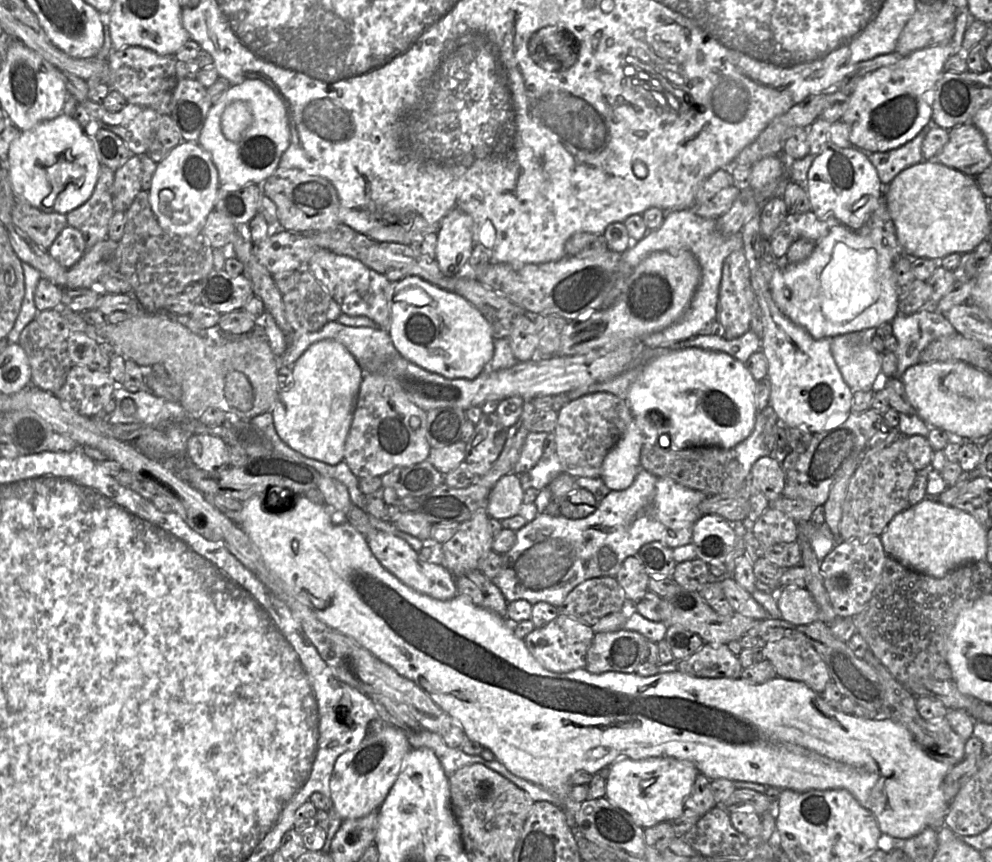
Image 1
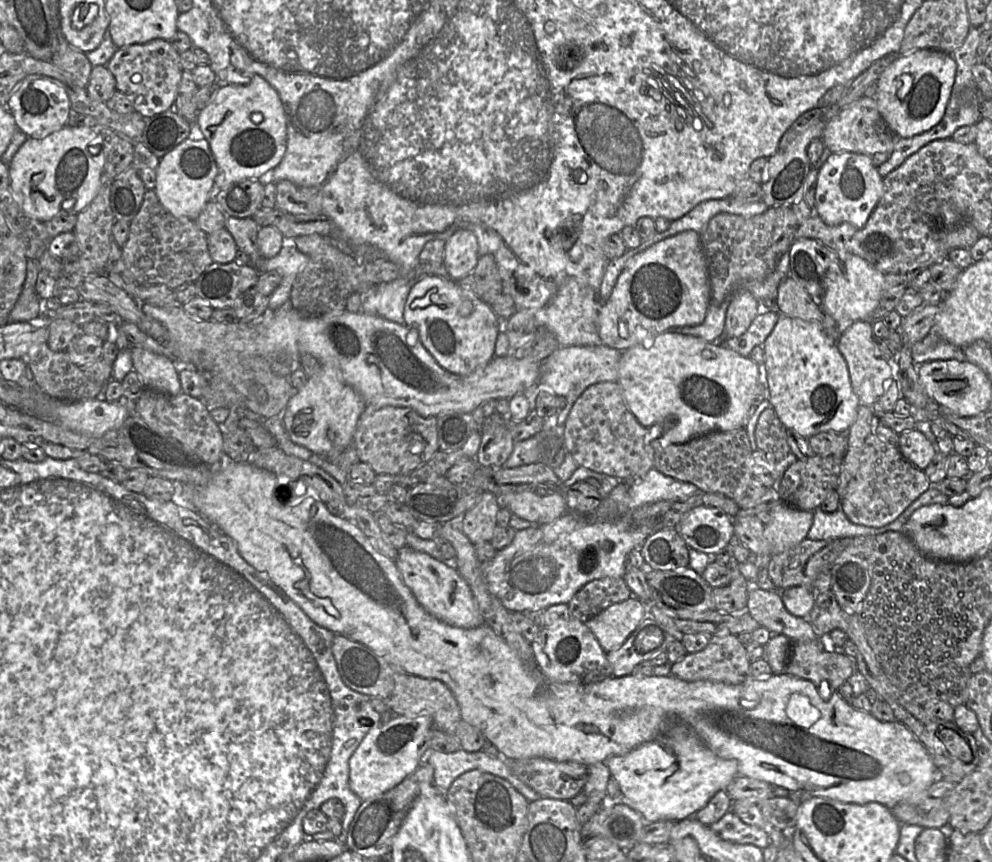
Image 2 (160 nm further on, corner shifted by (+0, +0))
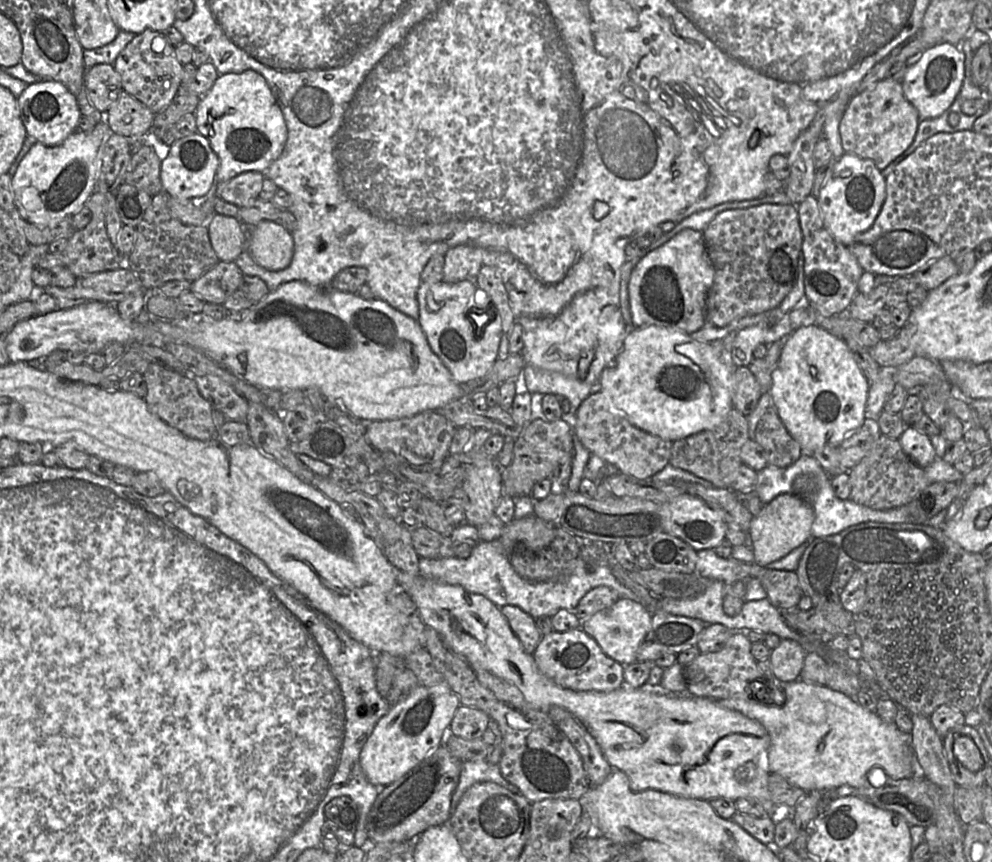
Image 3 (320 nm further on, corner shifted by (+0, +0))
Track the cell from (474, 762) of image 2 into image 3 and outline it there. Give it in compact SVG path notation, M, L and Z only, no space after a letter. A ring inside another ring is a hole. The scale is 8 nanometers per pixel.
M487 760L462 761L459 782L452 795L451 812L458 805L464 792L479 782L494 782L514 794L520 794L520 789L502 776L499 764L492 764Z

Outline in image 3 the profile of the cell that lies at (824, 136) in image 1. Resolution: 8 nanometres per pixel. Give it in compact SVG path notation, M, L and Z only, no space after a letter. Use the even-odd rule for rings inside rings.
M885 78L851 98L840 121L839 133L845 153L871 159L882 171L912 144L919 123L918 112L906 99L901 80Z

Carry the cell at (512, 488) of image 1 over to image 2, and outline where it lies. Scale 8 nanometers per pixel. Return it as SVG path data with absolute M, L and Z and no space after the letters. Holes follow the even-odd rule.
M532 490L512 492L497 496L499 506L508 508L511 513L534 524L554 522L567 512L563 493L554 492L538 496Z

